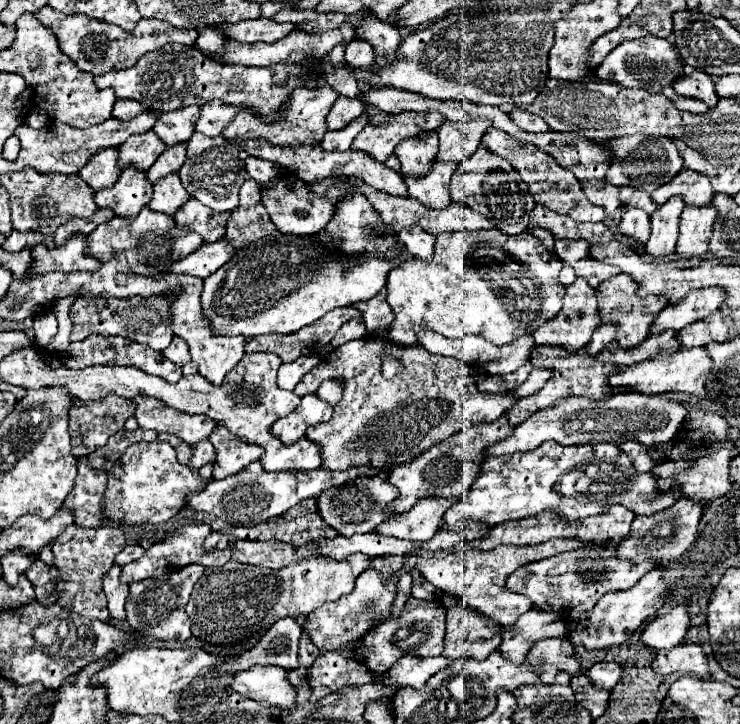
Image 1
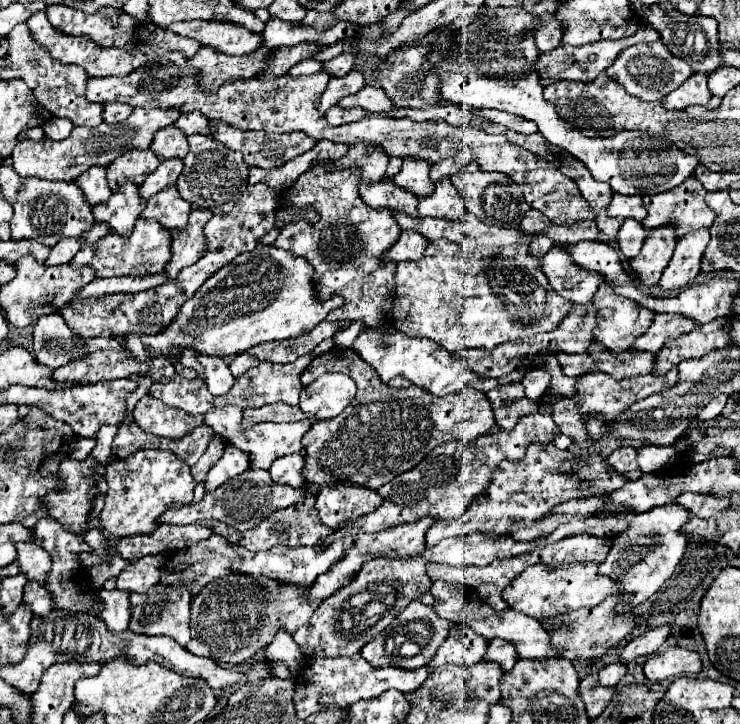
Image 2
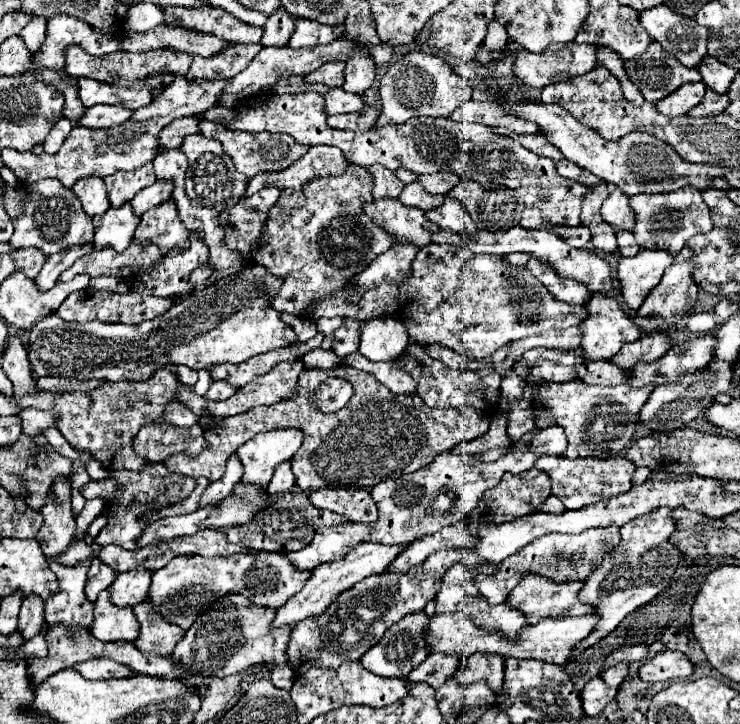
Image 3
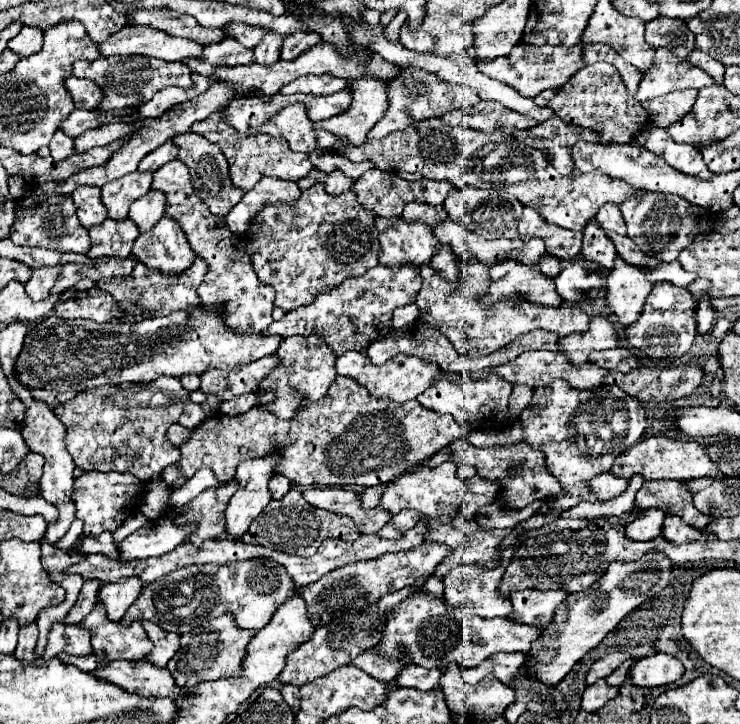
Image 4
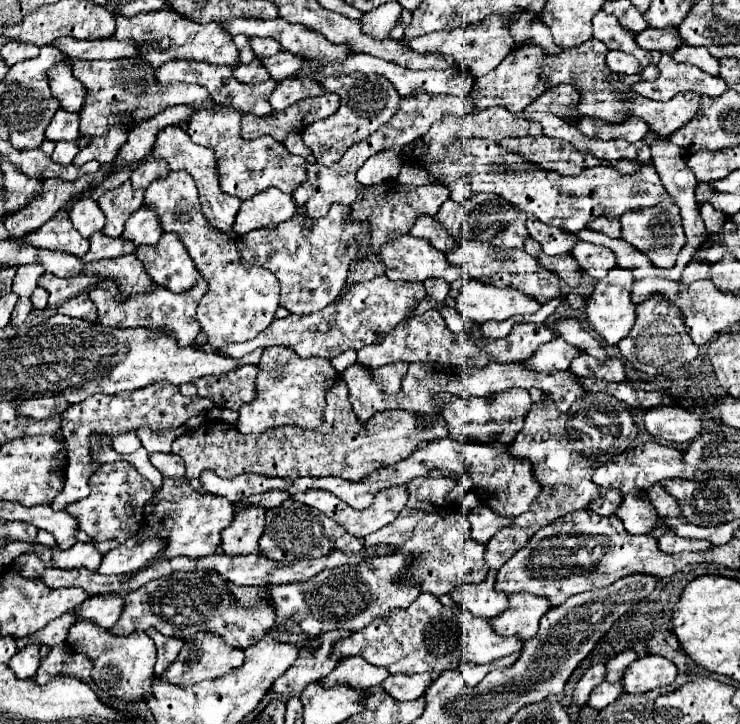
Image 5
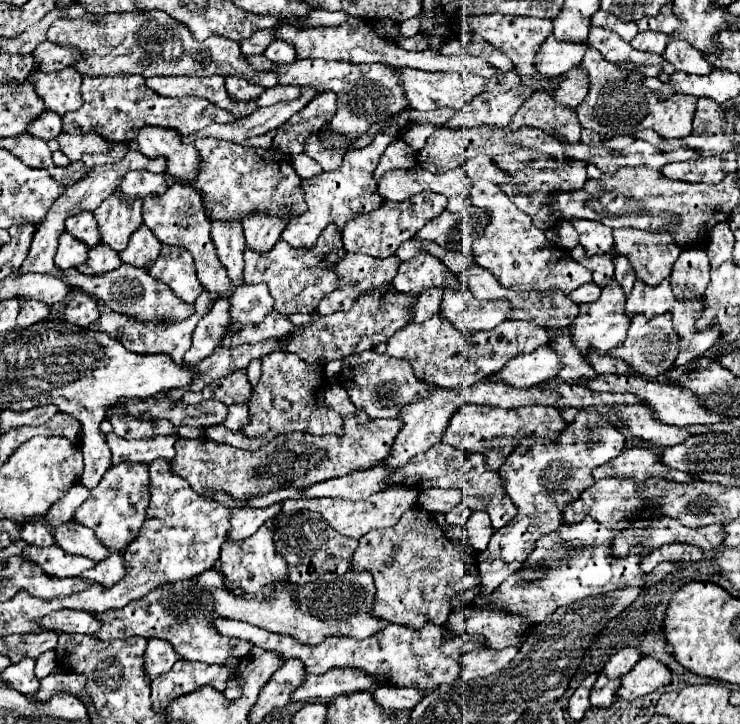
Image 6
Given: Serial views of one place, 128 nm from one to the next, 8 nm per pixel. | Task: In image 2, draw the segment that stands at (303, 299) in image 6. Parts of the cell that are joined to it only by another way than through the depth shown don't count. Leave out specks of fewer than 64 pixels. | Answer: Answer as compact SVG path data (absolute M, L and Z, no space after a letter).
M360 144L360 148L350 148L346 156L336 160L332 170L316 166L310 168L282 194L286 204L296 206L298 210L312 206L320 216L316 224L298 218L284 226L276 226L280 234L274 246L290 250L294 256L302 256L312 264L312 284L320 300L328 300L332 296L344 298L344 304L328 314L328 320L332 322L360 320L366 326L382 326L392 322L396 264L384 264L382 254L398 240L402 230L392 214L364 208L364 202L358 194L358 184L374 184L382 180L386 166L388 156L380 156L380 152L368 152L368 148Z

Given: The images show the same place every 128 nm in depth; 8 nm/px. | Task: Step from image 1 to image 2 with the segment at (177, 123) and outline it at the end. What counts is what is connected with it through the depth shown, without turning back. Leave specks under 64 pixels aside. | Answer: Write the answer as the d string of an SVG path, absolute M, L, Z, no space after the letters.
M162 128L156 132L156 140L152 142L152 152L160 162L170 158L180 158L188 154L188 142L182 132L176 132L176 128Z

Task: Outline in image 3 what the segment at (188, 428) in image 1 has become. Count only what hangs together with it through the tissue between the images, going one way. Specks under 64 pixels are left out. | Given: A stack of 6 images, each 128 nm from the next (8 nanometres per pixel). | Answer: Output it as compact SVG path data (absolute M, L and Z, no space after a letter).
M172 402L172 404L168 404L166 414L156 422L170 422L170 424L176 424L180 428L190 428L192 424L198 424L198 416L186 404Z

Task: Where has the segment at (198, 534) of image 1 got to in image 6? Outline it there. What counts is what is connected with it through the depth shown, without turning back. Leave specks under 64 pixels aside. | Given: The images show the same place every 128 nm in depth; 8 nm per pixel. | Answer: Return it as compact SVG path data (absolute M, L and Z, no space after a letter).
M60 610L52 616L44 616L40 620L40 630L54 630L54 632L68 632L68 634L88 634L100 630L100 624L92 612L80 610Z

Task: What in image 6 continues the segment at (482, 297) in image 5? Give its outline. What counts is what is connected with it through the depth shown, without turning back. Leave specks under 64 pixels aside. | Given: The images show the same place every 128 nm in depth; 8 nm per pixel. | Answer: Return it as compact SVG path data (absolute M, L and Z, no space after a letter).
M450 288L442 294L442 304L438 314L448 320L454 328L458 328L464 336L470 336L478 330L492 330L500 322L506 320L510 304L506 300L496 302L480 302L476 300L468 288L460 292L452 292Z

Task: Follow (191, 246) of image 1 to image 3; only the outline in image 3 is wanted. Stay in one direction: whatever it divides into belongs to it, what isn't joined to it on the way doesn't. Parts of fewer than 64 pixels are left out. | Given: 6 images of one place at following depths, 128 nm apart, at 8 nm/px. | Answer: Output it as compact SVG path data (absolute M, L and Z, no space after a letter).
M130 244L122 254L112 252L112 248L92 252L80 260L68 270L60 274L58 280L68 282L78 274L88 274L88 276L118 276L118 278L128 278L132 272L140 272L140 268L148 268L148 264L160 262L162 256L156 252L156 248L140 248L138 244Z

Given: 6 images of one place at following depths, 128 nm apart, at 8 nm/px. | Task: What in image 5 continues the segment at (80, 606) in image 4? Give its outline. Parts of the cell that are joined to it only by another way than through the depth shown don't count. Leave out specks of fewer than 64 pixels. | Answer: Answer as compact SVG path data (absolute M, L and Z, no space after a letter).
M66 612L64 616L60 616L60 620L52 620L52 624L44 626L40 632L36 632L36 636L26 636L26 638L20 638L16 640L16 648L22 650L24 646L28 644L38 644L38 646L58 646L66 640L66 634L68 634L68 628L76 622L76 616L74 612Z

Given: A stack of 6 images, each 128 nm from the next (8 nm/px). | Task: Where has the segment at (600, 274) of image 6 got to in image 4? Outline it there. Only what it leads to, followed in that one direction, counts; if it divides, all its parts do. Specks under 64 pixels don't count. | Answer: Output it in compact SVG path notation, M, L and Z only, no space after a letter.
M596 222L588 224L588 228L584 230L584 244L582 244L582 256L588 262L598 264L604 270L612 270L614 268L614 260L616 256L616 248L612 244L612 240L608 240L604 236L604 230L600 230L600 226Z

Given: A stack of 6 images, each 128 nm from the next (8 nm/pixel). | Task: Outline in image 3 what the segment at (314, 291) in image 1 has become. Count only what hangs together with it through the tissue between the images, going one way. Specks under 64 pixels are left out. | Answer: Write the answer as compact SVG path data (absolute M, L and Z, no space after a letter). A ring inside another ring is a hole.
M248 264L248 268L240 272L240 276L232 276L232 280L224 280L224 284L210 284L204 290L194 292L192 296L188 296L188 300L172 304L172 308L156 320L146 320L140 324L106 324L98 320L78 324L60 320L60 316L52 314L32 328L32 346L28 348L28 360L32 364L32 372L36 372L38 378L62 376L110 382L148 380L156 370L160 370L166 364L184 364L192 370L212 368L222 362L240 364L252 356L290 346L298 340L296 332L280 320L280 312L276 312L268 302L268 296L272 296L276 288L280 288L280 280L264 276L264 268L258 268L258 264ZM335 317L335 318L319 318L315 324L317 327L318 332L322 333L323 335L333 334L336 328L339 328L342 325L343 318Z

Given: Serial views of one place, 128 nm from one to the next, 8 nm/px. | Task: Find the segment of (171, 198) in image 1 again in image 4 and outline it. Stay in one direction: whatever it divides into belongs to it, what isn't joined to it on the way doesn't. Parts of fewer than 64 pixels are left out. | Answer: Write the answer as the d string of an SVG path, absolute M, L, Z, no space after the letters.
M162 216L152 232L138 236L132 256L170 278L186 272L196 258L192 248L188 248L184 232L180 232L180 226L172 224L168 216Z

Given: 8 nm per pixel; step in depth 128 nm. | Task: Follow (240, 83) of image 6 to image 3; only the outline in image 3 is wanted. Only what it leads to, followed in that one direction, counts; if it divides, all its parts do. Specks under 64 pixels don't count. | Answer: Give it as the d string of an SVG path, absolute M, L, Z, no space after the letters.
M284 8L280 12L274 12L272 16L268 16L268 22L264 26L264 36L260 40L260 44L266 46L286 46L288 44L288 36L292 36L292 28L294 28L296 20L292 20L292 16L288 16L288 12L284 12Z

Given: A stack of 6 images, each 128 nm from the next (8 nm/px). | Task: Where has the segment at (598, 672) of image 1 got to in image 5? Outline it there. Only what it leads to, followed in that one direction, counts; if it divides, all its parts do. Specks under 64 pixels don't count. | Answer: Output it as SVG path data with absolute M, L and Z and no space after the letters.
M624 650L622 654L618 654L616 658L610 658L606 662L606 682L620 682L624 676L624 670L636 660L636 652L634 650Z

